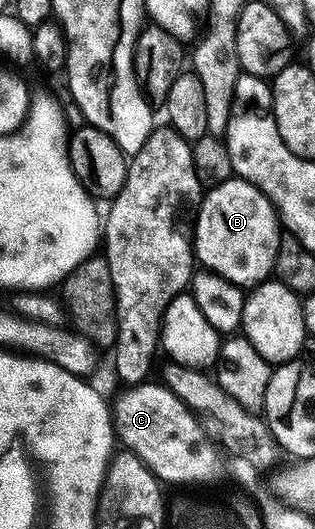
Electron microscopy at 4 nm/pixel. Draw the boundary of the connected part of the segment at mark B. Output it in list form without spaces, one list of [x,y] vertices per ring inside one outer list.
[[[234,176],[204,191],[193,227],[193,252],[204,269],[222,274],[236,286],[252,288],[273,274],[282,233],[281,219],[271,200],[255,184]]]

